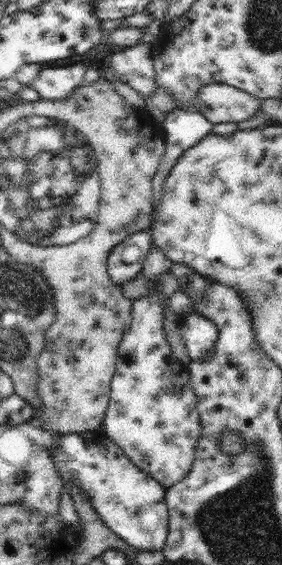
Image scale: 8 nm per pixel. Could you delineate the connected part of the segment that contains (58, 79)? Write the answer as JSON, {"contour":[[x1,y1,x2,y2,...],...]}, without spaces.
{"contour":[[78,62,45,68,38,73,31,85,40,93,42,99,64,99,82,85,85,72,84,64]]}

